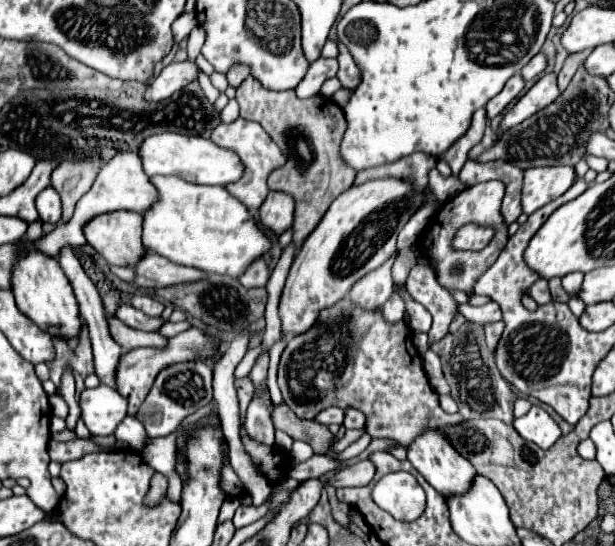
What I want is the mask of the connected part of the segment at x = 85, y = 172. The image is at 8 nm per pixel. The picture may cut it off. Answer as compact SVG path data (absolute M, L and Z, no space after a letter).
M93 154L89 160L79 164L59 164L51 174L51 186L59 192L63 202L63 222L67 222L75 210L79 198L93 186L95 174L99 170L99 158Z

